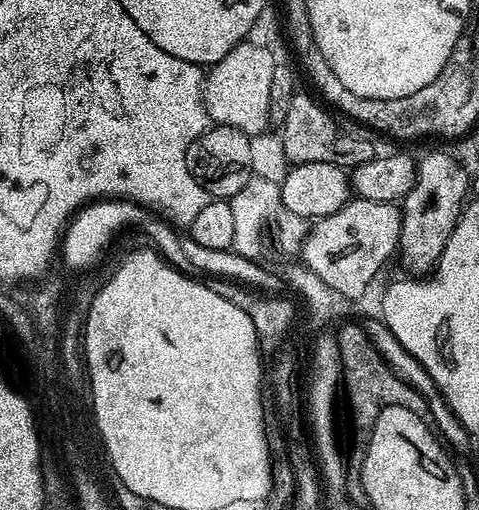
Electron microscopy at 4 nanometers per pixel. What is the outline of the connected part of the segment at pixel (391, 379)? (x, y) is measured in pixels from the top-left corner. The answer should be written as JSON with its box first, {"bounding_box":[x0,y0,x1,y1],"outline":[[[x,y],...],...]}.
{"bounding_box":[336,323,430,440],"outline":[[[339,323],[336,333],[342,359],[341,383],[344,385],[344,396],[346,392],[347,398],[350,399],[350,408],[354,411],[353,431],[360,435],[362,440],[366,440],[370,435],[382,408],[404,406],[420,417],[429,417],[430,403],[387,364],[386,359],[379,354],[376,346],[368,338],[361,323]]]}

